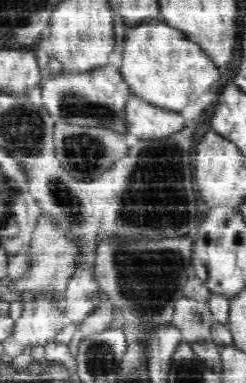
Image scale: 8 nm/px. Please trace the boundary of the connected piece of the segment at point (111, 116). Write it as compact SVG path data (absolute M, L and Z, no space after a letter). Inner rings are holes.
M120 66L99 69L101 68L86 73L61 73L44 77L39 85L42 88L42 105L56 122L66 121L78 126L102 127L125 136L125 106L131 97L130 87L120 74Z

